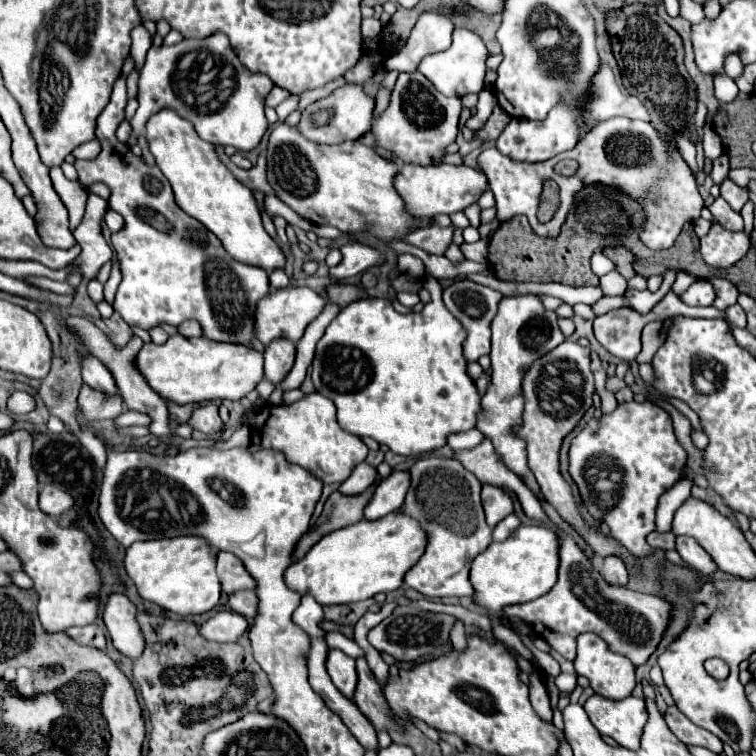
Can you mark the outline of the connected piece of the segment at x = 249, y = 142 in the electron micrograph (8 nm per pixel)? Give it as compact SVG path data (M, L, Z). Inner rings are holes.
M222 33L208 39L184 39L172 47L150 47L146 63L140 71L140 107L130 119L132 137L128 145L132 147L137 144L138 133L144 131L144 125L152 113L172 109L182 119L190 121L204 141L232 145L238 151L252 151L268 129L268 121L264 117L264 99L272 87L274 83L270 77L250 73L246 67L242 67L226 35ZM210 71L216 71L212 79L200 77L202 73Z

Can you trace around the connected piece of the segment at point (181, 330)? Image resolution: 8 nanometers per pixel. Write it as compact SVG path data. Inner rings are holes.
M186 321L178 327L178 335L182 335L182 337L202 337L202 329L198 327L196 321Z

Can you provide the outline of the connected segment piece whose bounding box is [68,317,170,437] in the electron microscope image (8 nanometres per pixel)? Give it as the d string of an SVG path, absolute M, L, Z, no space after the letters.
M70 317L70 319L68 319L68 325L70 325L70 329L80 337L80 341L82 341L106 367L110 367L110 371L112 371L112 375L114 375L114 381L118 383L120 395L122 395L122 399L126 401L128 409L146 413L146 415L152 419L152 423L150 423L150 433L152 433L152 435L156 435L156 437L168 437L168 435L170 435L170 411L168 411L168 403L166 403L156 391L150 389L150 385L144 381L144 377L140 377L138 369L134 367L134 355L140 351L140 347L144 345L144 341L142 341L138 335L132 335L132 339L128 341L126 347L116 349L116 347L108 341L108 337L106 337L96 325L92 325L88 319L84 319L84 317Z

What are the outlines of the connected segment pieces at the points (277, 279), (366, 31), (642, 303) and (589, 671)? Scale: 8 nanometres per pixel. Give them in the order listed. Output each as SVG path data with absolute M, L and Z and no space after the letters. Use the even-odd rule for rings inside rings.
M274 271L274 273L270 273L270 285L272 285L272 291L286 289L290 285L290 281L288 281L284 271Z
M371 17L364 18L361 25L361 33L363 39L374 39L381 32L382 25L380 20Z
M668 269L664 275L663 283L660 288L652 293L649 290L627 289L623 297L627 302L631 302L631 306L639 313L648 313L671 289L676 279L677 272Z
M582 633L576 639L578 643L578 655L574 659L574 669L576 675L582 675L590 681L590 687L594 689L594 693L608 697L608 699L622 699L628 697L636 685L636 677L634 677L634 665L630 659L626 659L620 653L610 651L608 643L604 639L600 639L594 633Z

